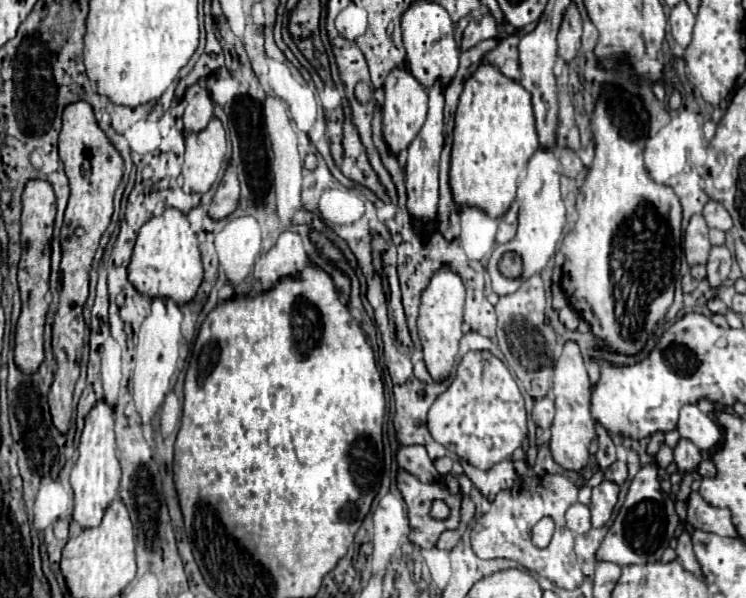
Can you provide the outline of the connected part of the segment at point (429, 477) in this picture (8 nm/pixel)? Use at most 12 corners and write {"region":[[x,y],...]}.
{"region":[[401,447],[397,463],[423,483],[437,483],[425,447]]}

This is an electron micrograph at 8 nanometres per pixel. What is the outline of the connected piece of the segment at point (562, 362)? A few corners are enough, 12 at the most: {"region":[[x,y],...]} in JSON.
{"region":[[575,341],[555,363],[553,459],[569,471],[597,439],[591,381]]}

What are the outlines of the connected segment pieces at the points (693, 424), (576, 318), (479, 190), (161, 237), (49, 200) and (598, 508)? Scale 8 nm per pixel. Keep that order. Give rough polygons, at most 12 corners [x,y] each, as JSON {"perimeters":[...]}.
{"perimeters":[[[697,405],[681,409],[677,431],[703,453],[723,437],[719,423]],[[568,305],[559,310],[559,320],[576,331],[580,316]],[[481,63],[455,113],[451,193],[491,219],[539,147],[531,93]],[[165,209],[139,231],[131,283],[189,303],[203,279],[187,215]],[[23,191],[15,363],[43,363],[55,191]],[[603,481],[593,489],[591,525],[603,527],[617,503],[619,485]]]}

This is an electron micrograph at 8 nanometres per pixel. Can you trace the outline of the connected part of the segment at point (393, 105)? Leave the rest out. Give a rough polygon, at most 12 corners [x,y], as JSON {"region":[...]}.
{"region":[[405,65],[387,75],[383,139],[397,155],[427,115],[427,89]]}

